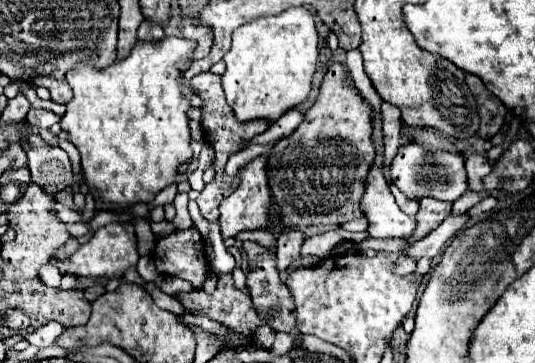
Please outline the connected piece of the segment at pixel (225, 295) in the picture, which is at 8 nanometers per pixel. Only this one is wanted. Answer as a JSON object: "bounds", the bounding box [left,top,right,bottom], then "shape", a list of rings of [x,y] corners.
{"bounds":[174,274,266,338],"shape":[[[224,274],[218,278],[218,284],[216,284],[216,290],[212,294],[206,294],[206,292],[178,292],[174,294],[174,298],[178,302],[182,302],[182,306],[186,310],[190,310],[194,316],[206,316],[214,322],[220,322],[224,324],[226,328],[230,328],[234,334],[240,334],[242,338],[252,338],[252,334],[256,332],[258,326],[264,326],[266,324],[266,318],[260,318],[254,304],[252,304],[252,298],[242,292],[240,288],[234,286],[234,278],[232,274]]]}

